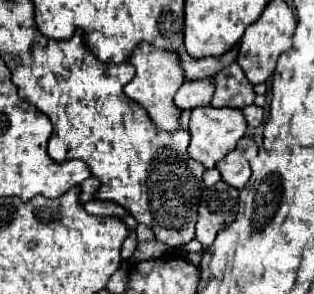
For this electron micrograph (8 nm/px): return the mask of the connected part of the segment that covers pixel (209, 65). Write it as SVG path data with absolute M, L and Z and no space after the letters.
M236 47L230 53L224 53L222 57L202 57L202 59L194 59L188 53L180 55L180 65L184 69L184 79L186 81L200 81L206 77L216 75L220 69L228 67L232 61L236 61L238 53Z

